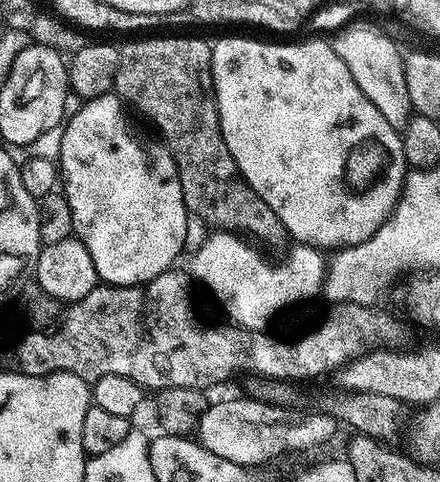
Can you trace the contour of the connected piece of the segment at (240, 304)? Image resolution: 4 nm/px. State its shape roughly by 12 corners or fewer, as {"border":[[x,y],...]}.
{"border":[[213,231],[190,272],[225,317],[265,331],[283,308],[321,295],[326,256],[296,246],[271,264]]}

